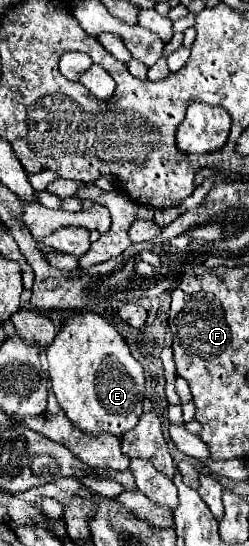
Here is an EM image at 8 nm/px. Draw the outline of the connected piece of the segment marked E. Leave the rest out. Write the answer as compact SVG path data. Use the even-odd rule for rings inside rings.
M93 311L65 319L47 349L51 389L73 425L87 433L113 433L121 437L139 421L143 411L143 367L133 359L121 333Z

